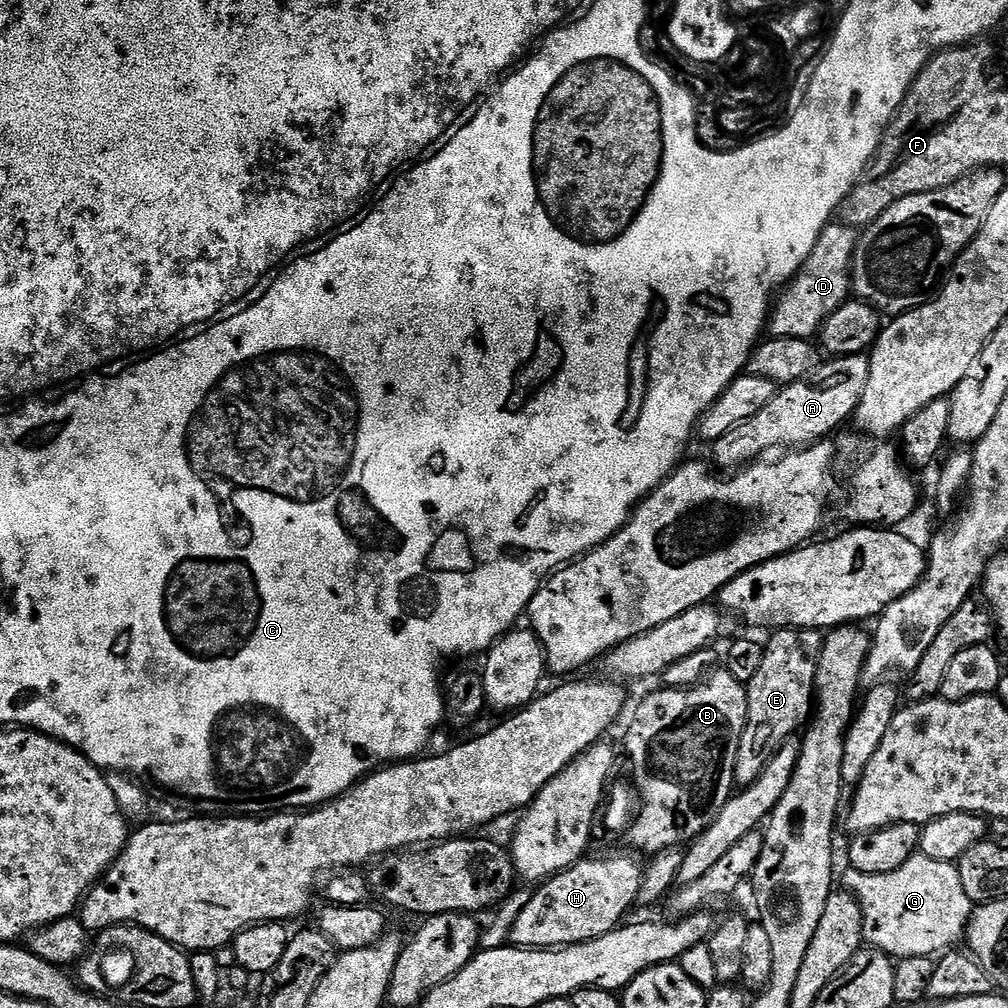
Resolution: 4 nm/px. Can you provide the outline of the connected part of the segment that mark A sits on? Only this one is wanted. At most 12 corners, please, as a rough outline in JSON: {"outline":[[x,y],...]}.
{"outline":[[867,355],[825,359],[710,446],[724,470],[853,419]]}

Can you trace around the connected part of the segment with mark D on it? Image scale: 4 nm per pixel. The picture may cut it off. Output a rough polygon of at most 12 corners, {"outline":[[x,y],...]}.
{"outline":[[830,222],[770,309],[812,340],[852,292],[857,229]]}

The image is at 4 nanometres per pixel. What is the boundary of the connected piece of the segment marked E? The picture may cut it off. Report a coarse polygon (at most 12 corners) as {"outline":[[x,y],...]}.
{"outline":[[778,628],[746,686],[737,789],[809,723],[815,628]]}

